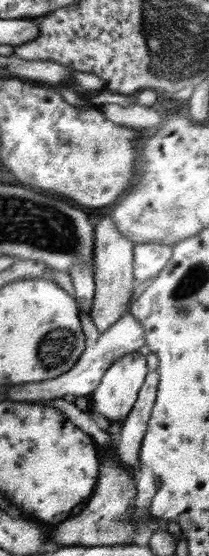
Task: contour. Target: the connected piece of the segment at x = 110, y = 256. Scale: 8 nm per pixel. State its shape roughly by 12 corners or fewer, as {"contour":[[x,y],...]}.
{"contour":[[106,214],[94,226],[95,298],[104,332],[124,315],[136,282],[133,247]]}

